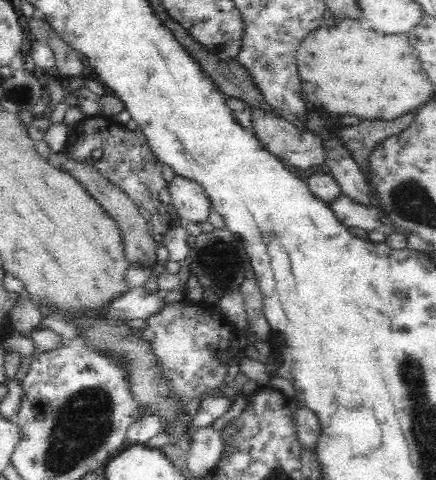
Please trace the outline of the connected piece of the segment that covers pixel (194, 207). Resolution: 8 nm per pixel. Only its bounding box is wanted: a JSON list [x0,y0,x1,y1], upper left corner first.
[167,174,211,224]

